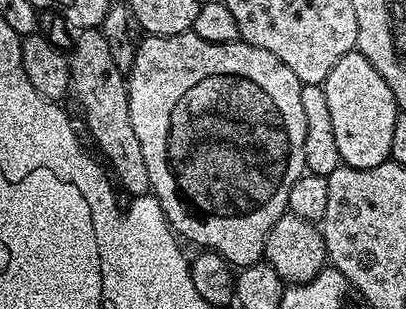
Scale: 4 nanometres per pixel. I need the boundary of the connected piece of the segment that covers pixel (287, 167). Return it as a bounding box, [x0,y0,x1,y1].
[128,30,306,269]

